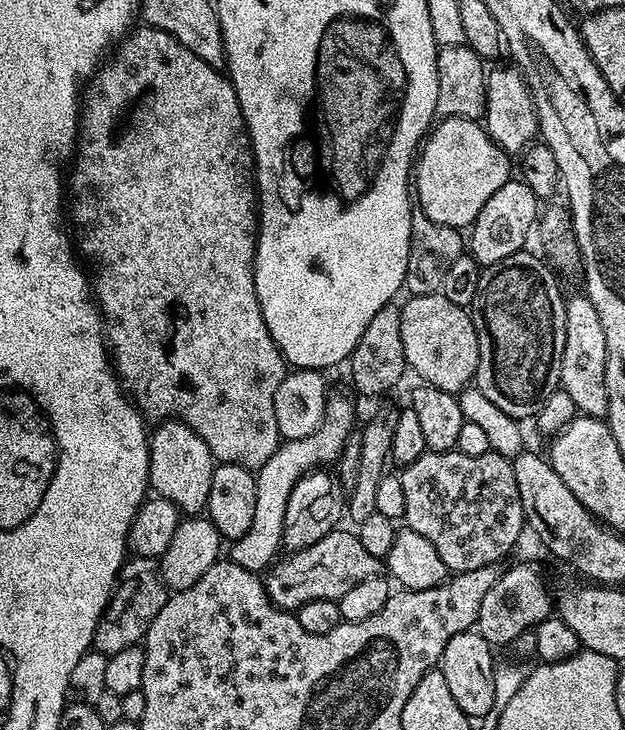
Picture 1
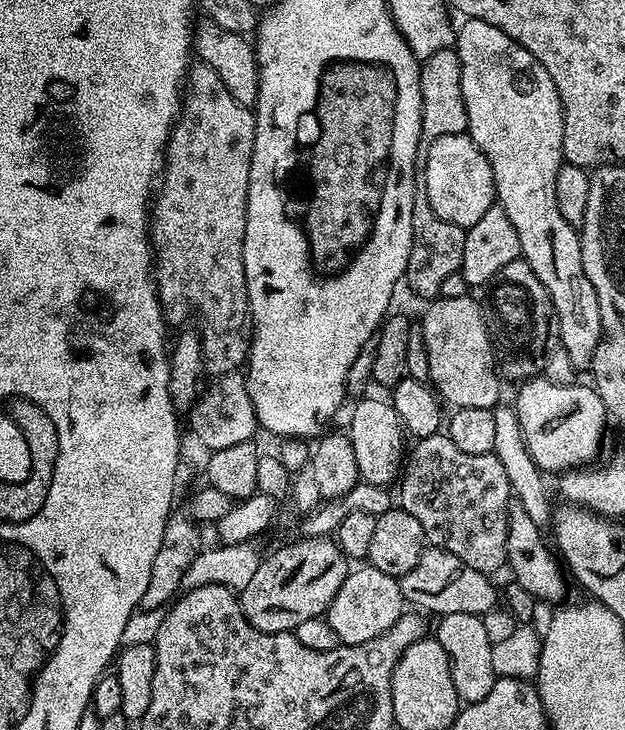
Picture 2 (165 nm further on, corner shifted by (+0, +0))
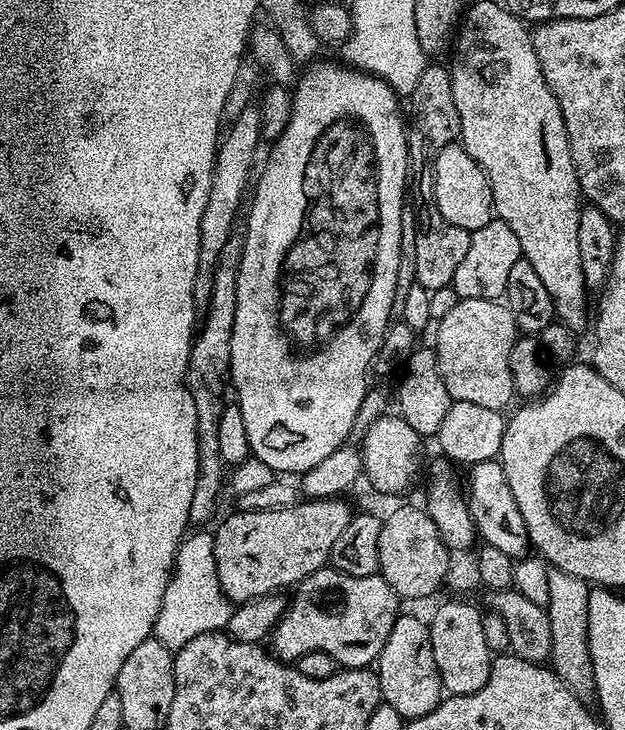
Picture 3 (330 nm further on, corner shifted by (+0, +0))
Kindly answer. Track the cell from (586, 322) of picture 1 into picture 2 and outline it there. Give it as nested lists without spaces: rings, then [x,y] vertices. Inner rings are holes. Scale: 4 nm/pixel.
[[[465,19],[464,25],[454,32],[454,47],[458,62],[462,62],[462,102],[466,102],[467,134],[477,144],[478,150],[489,160],[496,184],[498,207],[506,210],[510,226],[518,230],[518,242],[522,259],[534,270],[538,282],[546,286],[556,311],[556,336],[559,347],[564,348],[567,357],[578,370],[591,369],[596,343],[600,341],[602,318],[599,316],[598,294],[586,278],[582,266],[580,233],[562,218],[558,200],[554,198],[554,178],[562,163],[562,130],[564,111],[550,74],[514,38],[510,38],[498,26],[490,26],[485,20]]]

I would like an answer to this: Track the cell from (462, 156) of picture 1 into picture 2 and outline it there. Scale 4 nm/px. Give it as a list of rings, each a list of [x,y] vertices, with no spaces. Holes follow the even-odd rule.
[[[467,133],[462,135],[442,135],[431,144],[427,166],[422,170],[426,178],[427,197],[434,212],[443,221],[453,222],[465,230],[486,214],[496,202],[496,184],[489,160],[477,148],[477,144]]]

